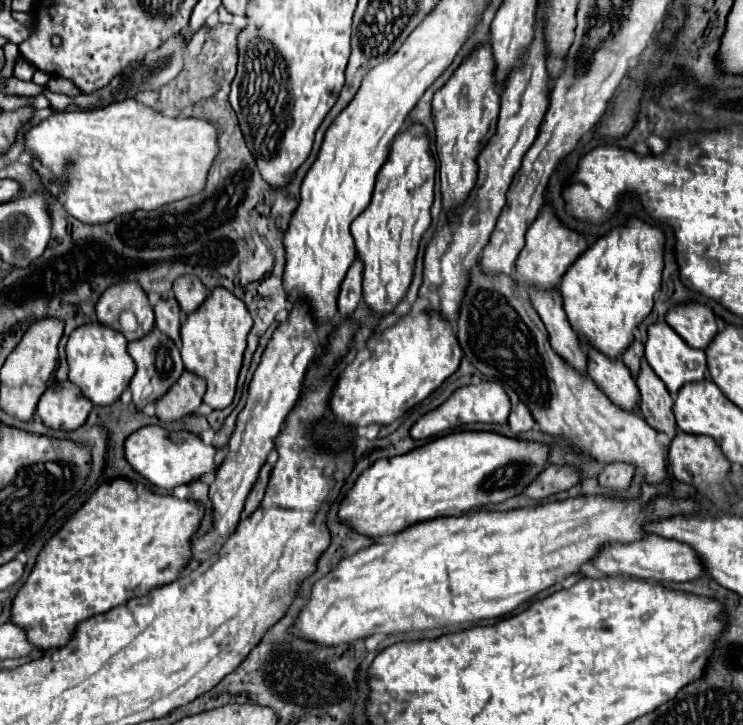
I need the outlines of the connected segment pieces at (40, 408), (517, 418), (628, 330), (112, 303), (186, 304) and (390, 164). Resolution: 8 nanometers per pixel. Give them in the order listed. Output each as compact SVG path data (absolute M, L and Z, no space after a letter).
M66 380L52 384L42 394L36 406L36 414L46 428L72 432L86 422L90 408L92 404L90 400L86 400L86 396L82 396L80 388Z
M520 402L518 406L512 408L512 414L510 414L510 418L508 418L508 424L510 424L510 428L512 428L514 434L522 434L522 432L532 430L534 418L530 416L530 410Z
M636 218L630 220L626 228L614 228L606 236L594 242L572 266L570 272L562 278L560 284L560 296L564 302L564 312L568 316L568 322L572 330L582 336L584 348L594 348L608 356L610 360L620 360L620 356L626 352L626 348L634 342L634 330L640 326L640 322L652 312L654 306L654 294L660 288L662 278L662 246L664 246L664 234L656 226L648 226Z
M136 282L108 288L96 304L96 316L100 324L122 332L128 342L140 340L154 330L154 310Z
M182 276L174 282L174 296L184 316L188 316L206 300L206 288L196 276Z
M414 124L394 140L390 156L378 172L370 206L352 222L358 260L364 266L364 302L376 318L394 312L410 288L418 244L430 226L434 172L426 128Z

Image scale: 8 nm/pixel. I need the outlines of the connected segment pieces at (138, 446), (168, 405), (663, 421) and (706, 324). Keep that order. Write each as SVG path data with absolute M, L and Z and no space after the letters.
M160 426L140 428L124 442L124 458L128 460L128 464L150 484L168 492L180 484L190 484L198 476L210 472L214 468L214 454L216 450L204 444L198 436L190 432L172 432L170 436Z
M184 370L174 388L170 388L170 392L158 400L156 416L162 422L178 422L190 414L196 414L202 404L204 390L204 380Z
M642 362L642 372L636 380L640 388L640 412L642 418L658 432L666 436L676 436L676 422L674 422L674 400L662 380L652 372L648 362Z
M680 304L668 310L666 322L696 350L706 350L718 334L716 316L706 304Z

